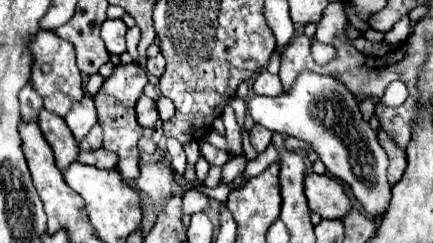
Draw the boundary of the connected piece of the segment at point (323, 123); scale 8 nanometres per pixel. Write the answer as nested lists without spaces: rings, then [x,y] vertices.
[[[304,72],[304,76],[300,76],[300,80],[296,80],[292,86],[292,92],[280,94],[276,98],[254,96],[250,102],[246,102],[246,108],[256,124],[262,124],[272,132],[310,142],[314,152],[320,154],[320,160],[328,172],[352,188],[354,196],[368,214],[380,216],[380,212],[384,212],[390,200],[386,152],[378,144],[378,136],[370,124],[362,120],[354,96],[338,80]]]

